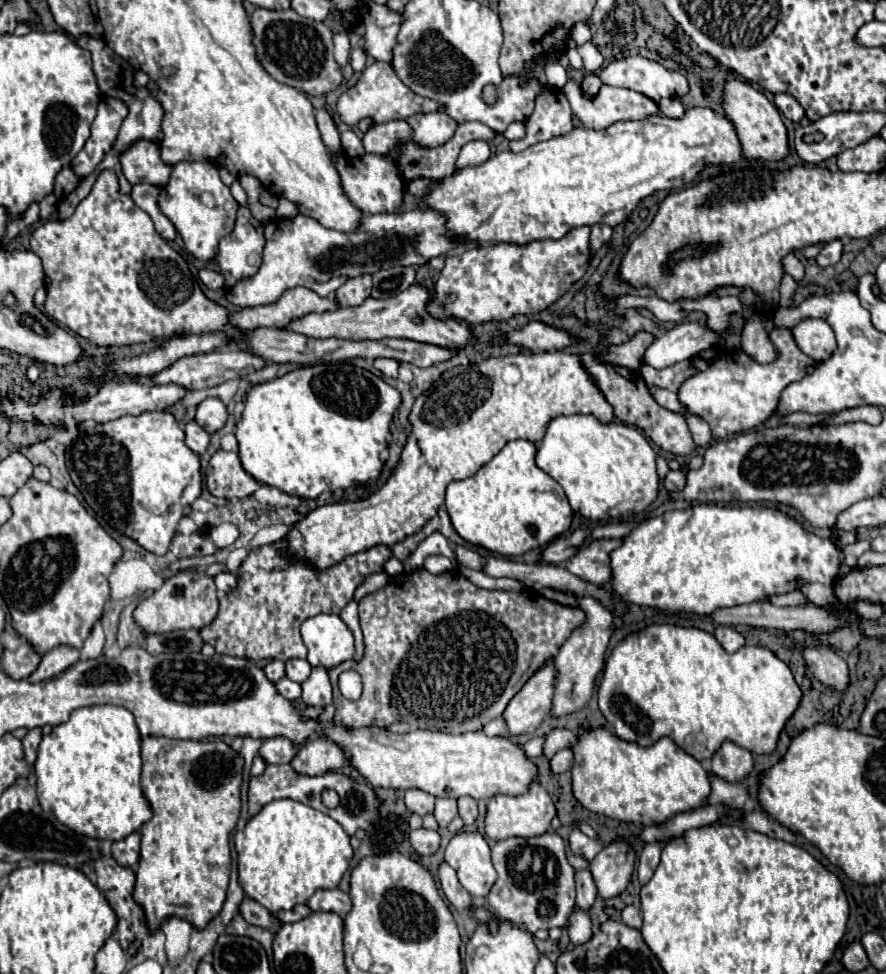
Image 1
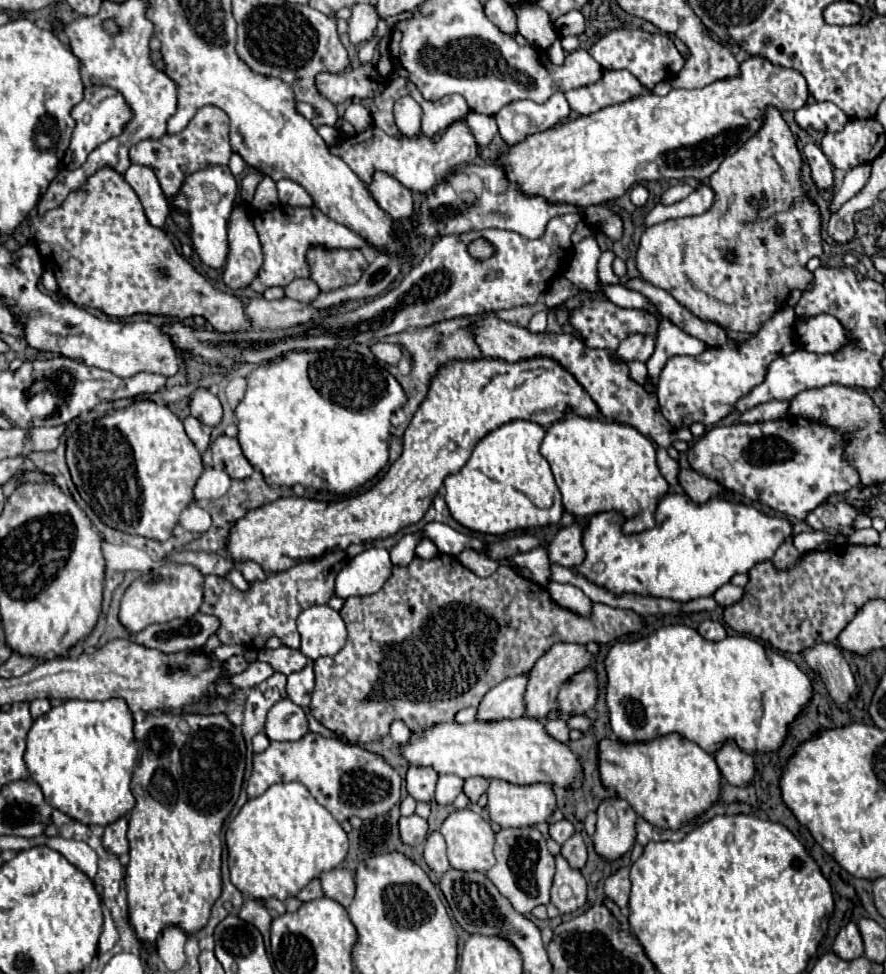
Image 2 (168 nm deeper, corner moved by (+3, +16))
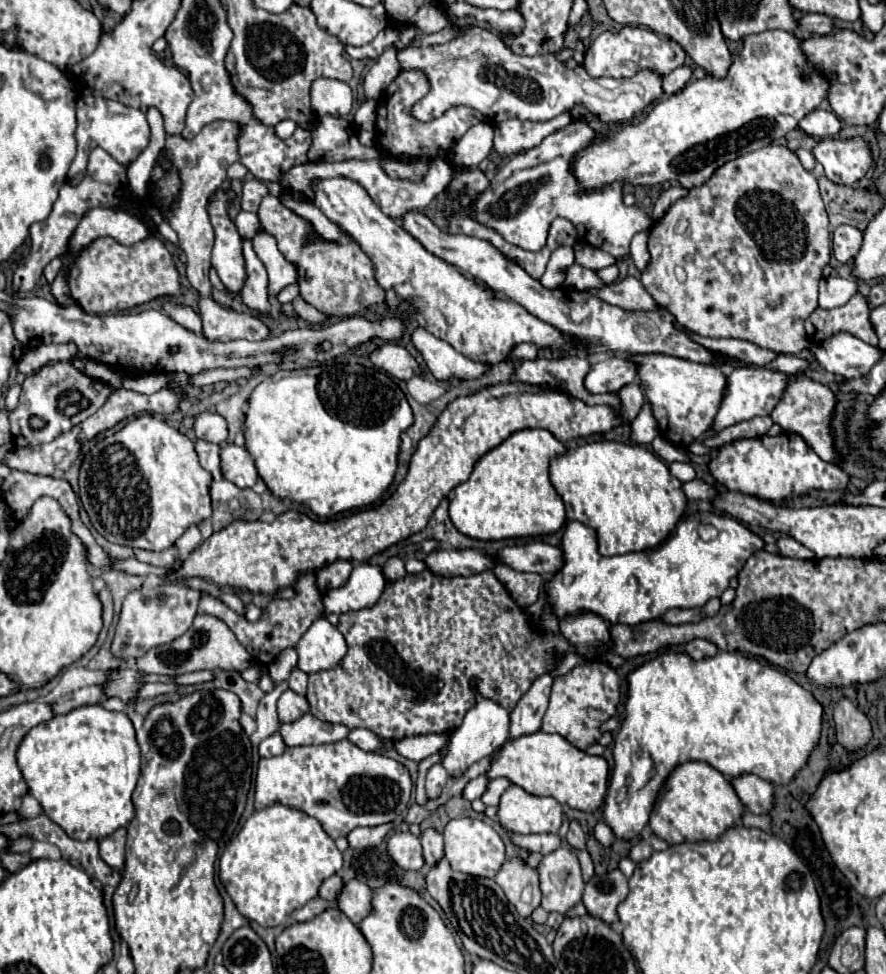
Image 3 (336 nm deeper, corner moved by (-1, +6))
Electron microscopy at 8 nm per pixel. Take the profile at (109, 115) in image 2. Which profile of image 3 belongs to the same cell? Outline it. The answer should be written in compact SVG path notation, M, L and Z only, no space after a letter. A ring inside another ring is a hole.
M81 96L77 100L77 156L71 162L67 180L69 184L79 184L81 178L85 176L85 166L88 164L88 158L93 144L101 146L103 150L111 152L111 156L127 166L129 162L133 162L149 144L149 126L147 126L147 118L141 110L129 108L121 102L111 102L105 98L93 98L93 96Z

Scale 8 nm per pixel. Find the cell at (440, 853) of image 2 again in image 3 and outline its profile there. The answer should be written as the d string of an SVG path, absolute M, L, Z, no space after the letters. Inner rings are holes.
M427 828L427 830L421 832L419 840L421 840L421 846L423 846L425 864L433 866L443 856L443 836L439 832L435 832L433 828Z

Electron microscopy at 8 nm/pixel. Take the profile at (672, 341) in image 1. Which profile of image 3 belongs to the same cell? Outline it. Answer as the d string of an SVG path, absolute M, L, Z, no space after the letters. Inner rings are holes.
M611 356L603 362L591 364L583 386L591 394L613 394L619 392L623 386L635 380L635 366L627 362L623 356Z

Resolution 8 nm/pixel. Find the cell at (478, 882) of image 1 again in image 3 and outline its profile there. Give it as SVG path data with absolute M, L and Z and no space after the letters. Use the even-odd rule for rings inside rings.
M477 818L451 820L445 826L443 838L445 838L445 858L449 860L449 864L455 872L493 878L499 872L501 864L505 862L505 844L501 840L501 836L491 826L487 826L485 822L481 822Z

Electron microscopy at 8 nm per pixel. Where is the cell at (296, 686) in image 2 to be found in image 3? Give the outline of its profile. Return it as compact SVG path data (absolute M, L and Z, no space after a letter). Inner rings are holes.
M287 690L281 694L279 702L277 702L277 714L279 714L279 722L287 724L287 722L295 722L297 718L301 718L303 714L309 712L309 702L305 696L295 694L293 690Z

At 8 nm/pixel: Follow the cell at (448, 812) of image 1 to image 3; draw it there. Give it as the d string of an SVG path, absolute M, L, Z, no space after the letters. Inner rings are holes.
M481 774L481 776L477 776L477 778L473 778L467 786L465 786L465 790L463 790L463 796L467 798L467 800L475 800L475 798L481 798L481 794L485 792L485 788L487 788L487 784L489 784L489 778L485 776L485 774Z

